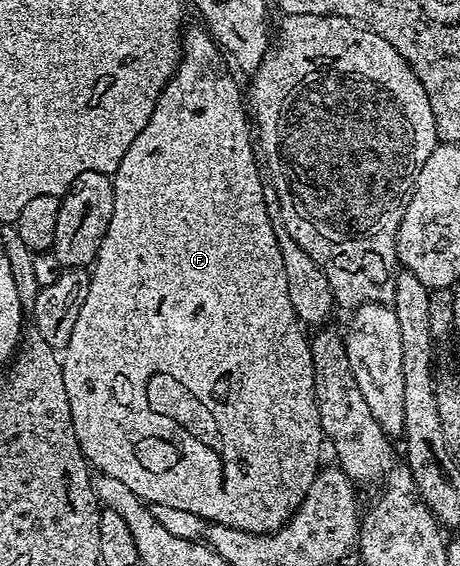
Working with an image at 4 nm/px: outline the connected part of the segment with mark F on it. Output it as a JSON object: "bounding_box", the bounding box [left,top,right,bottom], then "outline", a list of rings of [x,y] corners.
{"bounding_box":[60,27,324,533],"outline":[[[202,27],[189,29],[184,33],[184,48],[178,68],[164,87],[152,111],[152,119],[148,119],[144,131],[132,139],[132,147],[124,151],[124,159],[120,159],[120,167],[112,175],[112,223],[108,223],[98,258],[89,270],[88,295],[84,295],[80,315],[76,315],[72,339],[68,339],[60,357],[64,391],[68,391],[80,451],[99,474],[120,479],[120,483],[150,505],[192,511],[192,515],[201,517],[203,522],[227,525],[244,532],[274,533],[298,510],[306,497],[306,489],[312,487],[316,472],[314,457],[321,455],[322,445],[324,449],[314,394],[312,351],[308,333],[305,333],[307,330],[288,297],[281,249],[277,246],[275,232],[265,210],[264,173],[258,167],[243,90],[241,93],[237,83],[222,70],[223,54],[207,30]]]}

